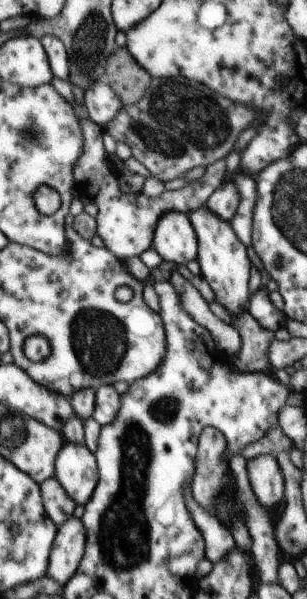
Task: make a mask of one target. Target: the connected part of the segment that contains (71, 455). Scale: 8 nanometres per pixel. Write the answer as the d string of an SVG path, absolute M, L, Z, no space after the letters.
M66 441L55 459L54 477L77 505L85 506L98 483L95 455L86 445Z

